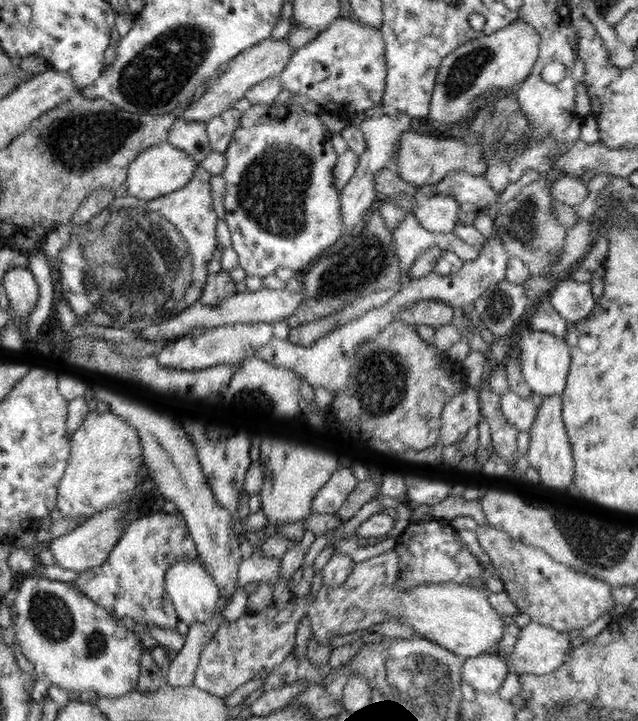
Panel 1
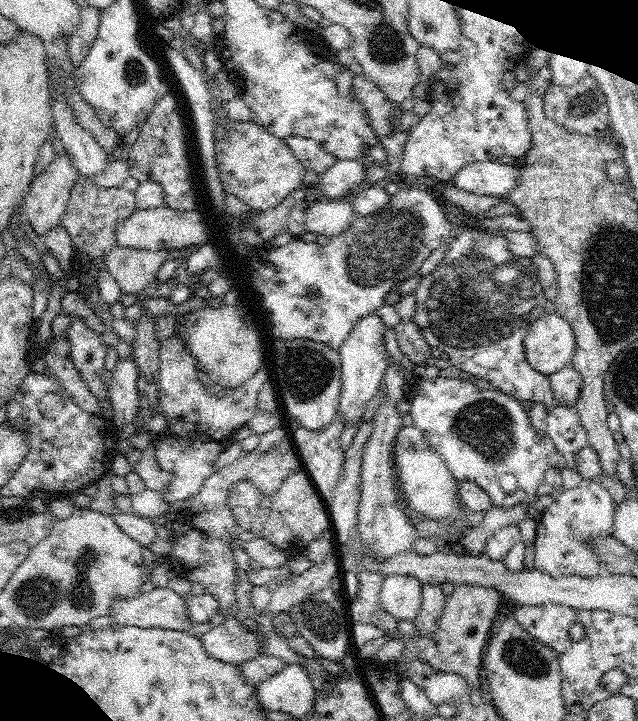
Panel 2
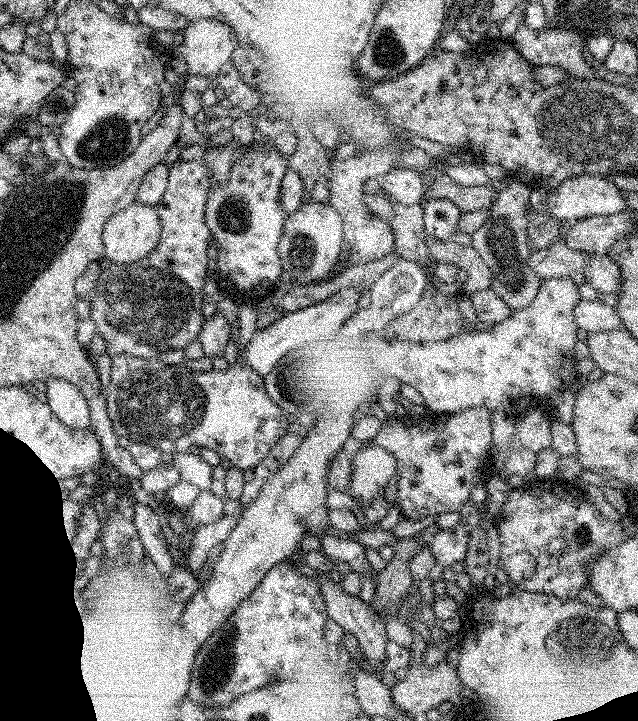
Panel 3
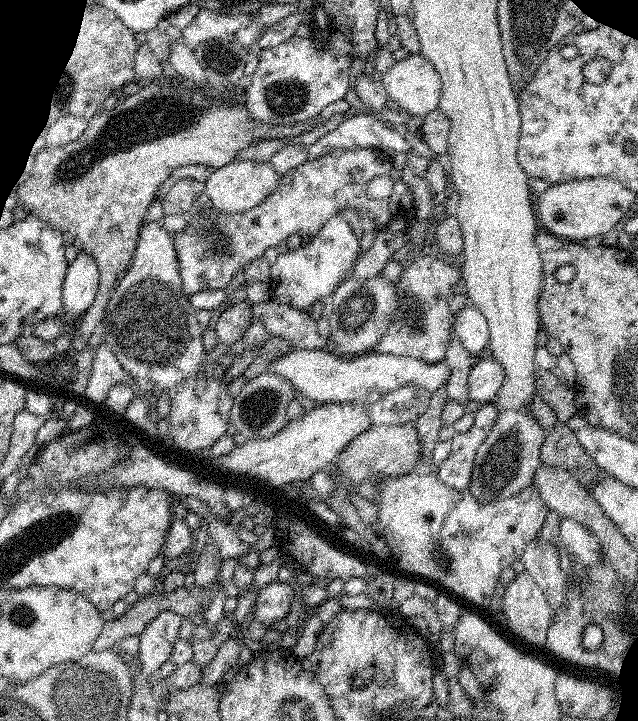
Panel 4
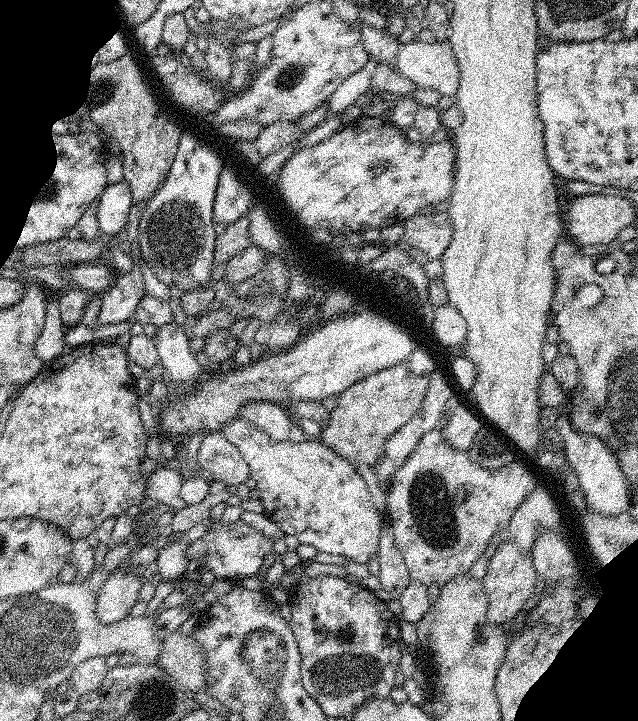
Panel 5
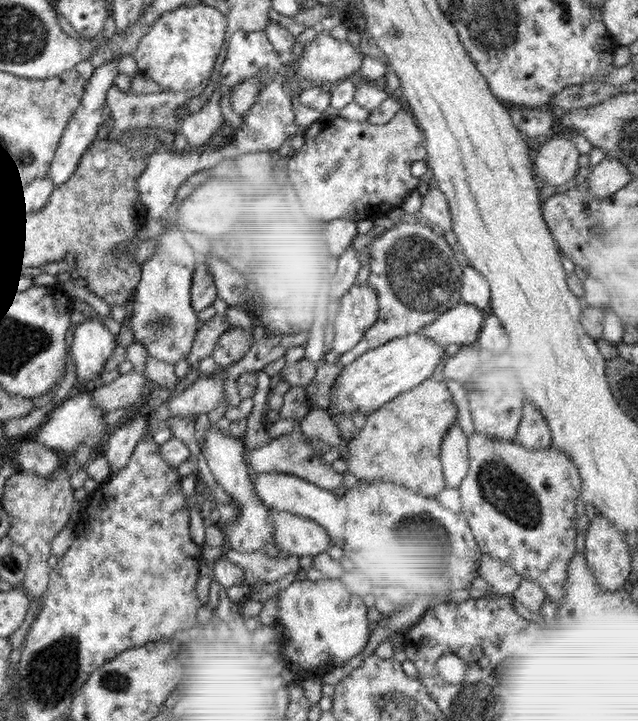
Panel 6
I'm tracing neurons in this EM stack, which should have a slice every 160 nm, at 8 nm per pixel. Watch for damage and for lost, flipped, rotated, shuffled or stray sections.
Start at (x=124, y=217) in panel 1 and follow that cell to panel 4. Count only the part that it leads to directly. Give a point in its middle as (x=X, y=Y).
(x=211, y=253)

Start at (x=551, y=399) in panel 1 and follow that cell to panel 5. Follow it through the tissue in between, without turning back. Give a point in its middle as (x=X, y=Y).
(x=509, y=580)

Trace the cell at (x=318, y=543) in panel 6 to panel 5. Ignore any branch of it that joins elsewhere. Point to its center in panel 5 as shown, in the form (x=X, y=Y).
(x=218, y=455)

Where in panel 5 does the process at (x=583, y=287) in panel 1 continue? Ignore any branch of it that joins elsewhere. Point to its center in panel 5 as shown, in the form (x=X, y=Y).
(x=599, y=475)

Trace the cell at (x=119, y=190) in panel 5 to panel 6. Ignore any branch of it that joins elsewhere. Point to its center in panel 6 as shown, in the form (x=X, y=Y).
(x=92, y=344)

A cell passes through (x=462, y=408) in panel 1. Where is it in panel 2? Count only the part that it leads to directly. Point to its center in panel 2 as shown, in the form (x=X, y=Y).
(x=257, y=554)

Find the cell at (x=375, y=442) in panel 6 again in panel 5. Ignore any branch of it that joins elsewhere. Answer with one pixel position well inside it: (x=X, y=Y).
(x=365, y=417)

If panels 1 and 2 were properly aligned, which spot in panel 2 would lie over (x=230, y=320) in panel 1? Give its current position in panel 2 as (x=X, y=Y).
(x=390, y=358)

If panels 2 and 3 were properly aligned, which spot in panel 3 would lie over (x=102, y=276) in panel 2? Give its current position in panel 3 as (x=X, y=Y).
(x=406, y=615)

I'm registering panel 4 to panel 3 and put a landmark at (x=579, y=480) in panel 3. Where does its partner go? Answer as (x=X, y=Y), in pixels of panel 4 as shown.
(x=426, y=635)

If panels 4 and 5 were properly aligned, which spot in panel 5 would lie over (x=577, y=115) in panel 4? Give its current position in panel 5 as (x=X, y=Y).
(x=600, y=121)

